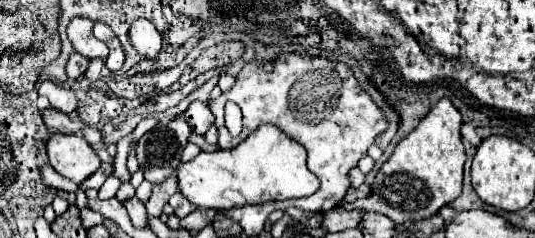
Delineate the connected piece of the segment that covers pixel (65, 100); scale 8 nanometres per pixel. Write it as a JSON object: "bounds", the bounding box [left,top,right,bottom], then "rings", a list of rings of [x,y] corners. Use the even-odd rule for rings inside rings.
{"bounds":[37,81,77,115],"rings":[[[43,81],[37,91],[39,91],[39,95],[45,95],[51,101],[51,105],[57,111],[61,111],[61,113],[67,113],[69,115],[73,111],[73,107],[77,107],[75,93],[71,89],[65,89],[65,87],[55,85],[53,81]]]}

